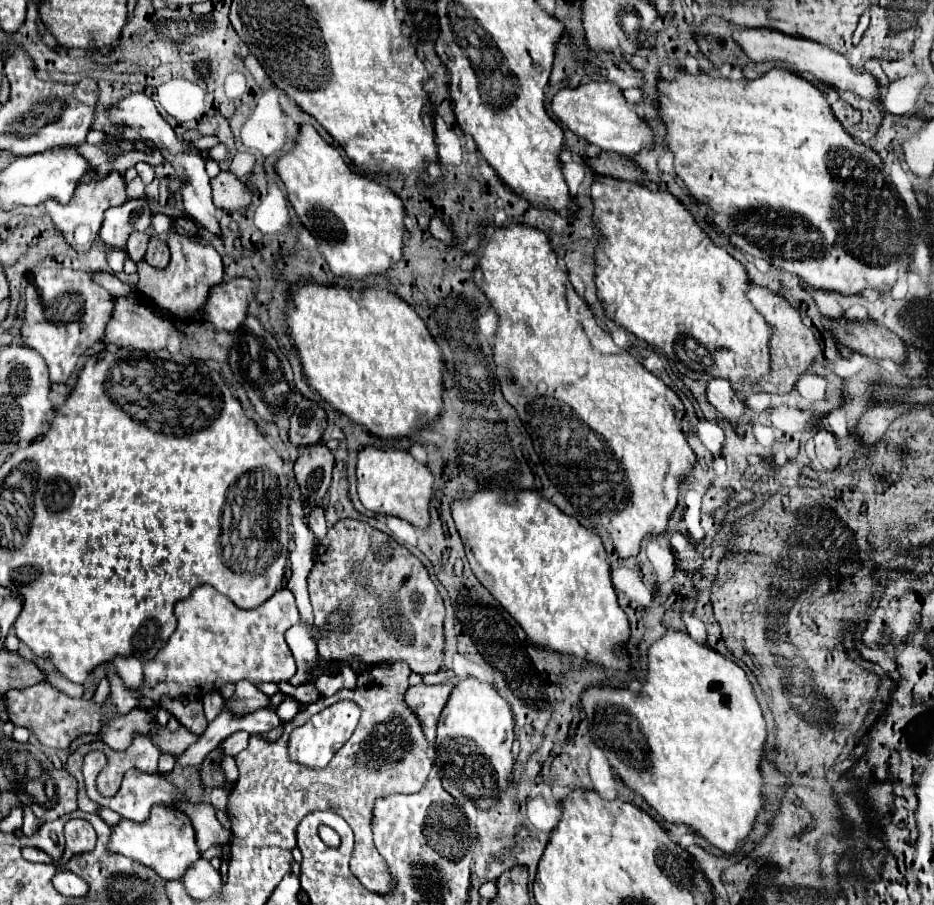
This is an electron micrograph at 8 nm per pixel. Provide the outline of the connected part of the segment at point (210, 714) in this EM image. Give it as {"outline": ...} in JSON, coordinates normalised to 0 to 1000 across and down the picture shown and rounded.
{"outline":[[[232,764],[218,768],[217,772],[221,794],[226,798],[238,786],[240,771]]]}

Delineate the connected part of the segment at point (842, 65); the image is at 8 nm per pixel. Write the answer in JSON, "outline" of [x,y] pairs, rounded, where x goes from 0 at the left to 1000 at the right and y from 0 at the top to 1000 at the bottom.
{"outline":[[[803,31],[803,33],[790,35],[786,40],[786,44],[797,53],[799,62],[807,69],[839,69],[839,71],[852,75],[854,80],[867,80],[876,91],[880,91],[884,95],[891,95],[897,99],[910,99],[910,102],[919,104],[921,108],[934,113],[936,117],[942,115],[940,88],[929,77],[914,77],[908,71],[906,62],[889,55],[887,51],[880,51],[876,46],[861,44],[861,42],[850,42],[850,40],[844,40],[839,35],[824,33],[824,31]]]}

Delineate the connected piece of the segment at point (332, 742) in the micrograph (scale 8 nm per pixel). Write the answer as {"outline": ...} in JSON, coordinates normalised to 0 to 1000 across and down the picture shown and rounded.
{"outline":[[[364,773],[364,776],[347,782],[345,787],[336,789],[325,802],[319,802],[313,807],[310,818],[308,818],[310,840],[315,840],[328,849],[347,849],[355,840],[360,829],[364,829],[368,824],[368,820],[377,813],[377,809],[381,807],[383,796],[385,796],[385,787],[388,785],[381,776]]]}

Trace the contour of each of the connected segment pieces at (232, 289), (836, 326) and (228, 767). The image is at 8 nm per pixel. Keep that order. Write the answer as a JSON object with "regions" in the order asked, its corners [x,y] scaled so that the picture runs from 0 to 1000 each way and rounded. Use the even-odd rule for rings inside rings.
{"regions":[[[[253,307],[233,314],[221,334],[221,351],[231,360],[231,365],[253,367],[263,356],[270,329],[272,312],[268,307]]],[[[893,354],[889,362],[899,380],[912,385],[927,396],[934,396],[938,400],[955,398],[961,404],[968,404],[972,400],[972,382],[968,380],[968,376],[938,356],[931,358]]],[[[242,835],[240,840],[238,840],[238,849],[240,849],[240,853],[242,853],[242,860],[244,860],[244,864],[253,864],[255,862],[255,844],[253,844],[253,840],[248,838],[248,835]]]]}

